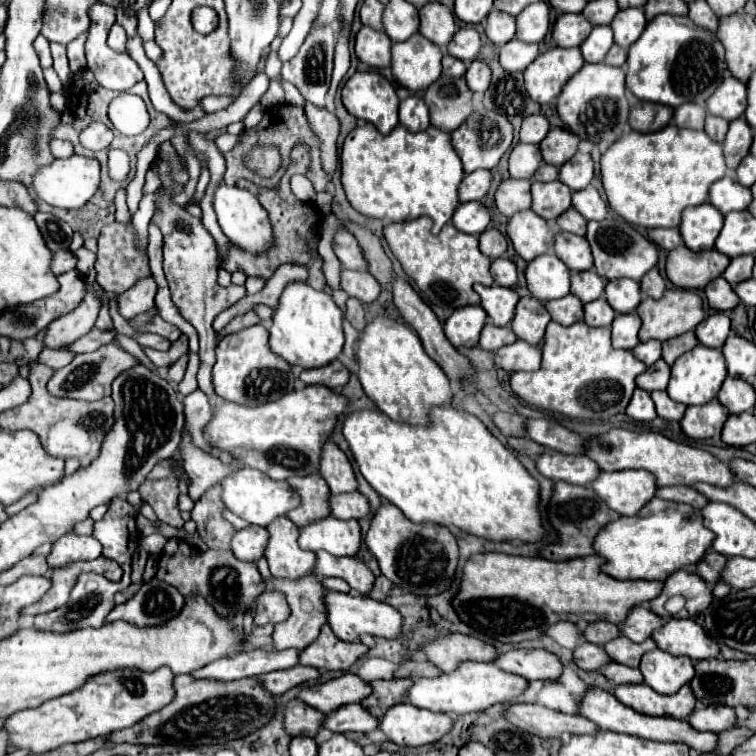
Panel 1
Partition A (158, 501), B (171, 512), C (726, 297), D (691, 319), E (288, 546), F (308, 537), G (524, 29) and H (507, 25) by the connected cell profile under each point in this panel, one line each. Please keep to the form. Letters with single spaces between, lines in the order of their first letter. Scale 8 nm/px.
A B
C
D
E
F
G
H

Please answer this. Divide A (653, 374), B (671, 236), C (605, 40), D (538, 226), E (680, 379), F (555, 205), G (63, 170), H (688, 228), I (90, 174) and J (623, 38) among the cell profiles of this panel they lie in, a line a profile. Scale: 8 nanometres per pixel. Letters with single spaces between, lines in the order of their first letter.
A
B
C
D
E
F
G I
H
J

